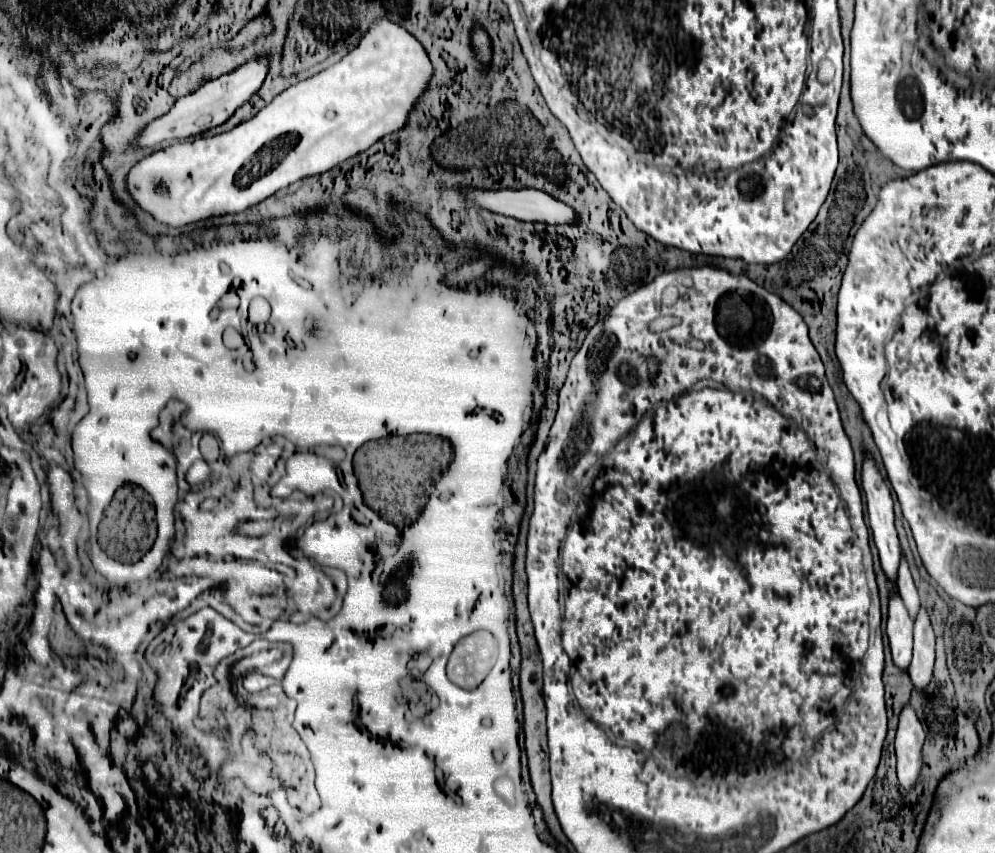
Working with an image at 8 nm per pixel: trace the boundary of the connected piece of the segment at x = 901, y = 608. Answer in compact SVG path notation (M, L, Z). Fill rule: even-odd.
M893 595L889 601L889 621L887 621L887 637L891 645L893 663L907 671L911 665L911 635L913 635L913 621L907 615L907 609L899 595Z

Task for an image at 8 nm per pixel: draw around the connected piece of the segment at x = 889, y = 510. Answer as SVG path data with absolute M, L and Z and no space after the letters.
M867 457L863 463L863 491L867 497L869 527L873 531L873 541L879 549L881 567L885 575L893 583L897 583L897 571L901 563L901 545L895 531L895 523L893 523L895 521L893 499L871 457Z

